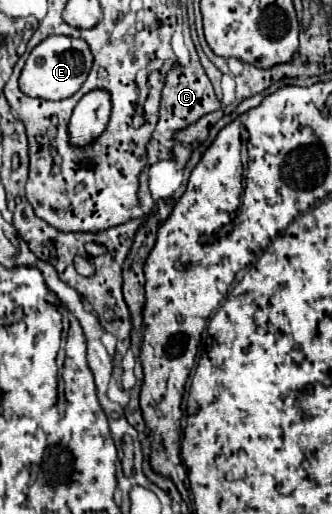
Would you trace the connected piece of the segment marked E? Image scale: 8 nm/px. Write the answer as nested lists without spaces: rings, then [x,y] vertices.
[[[48,36],[42,40],[26,60],[20,74],[20,90],[32,98],[62,100],[78,92],[92,68],[92,52],[86,40],[72,36]]]

